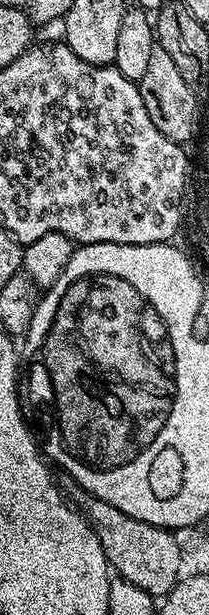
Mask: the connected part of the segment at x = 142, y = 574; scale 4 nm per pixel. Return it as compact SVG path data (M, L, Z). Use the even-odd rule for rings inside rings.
M62 478L59 486L66 498L85 515L95 529L110 568L120 578L131 581L154 598L161 599L168 595L179 580L177 570L180 551L174 532L168 528L151 526L149 522L139 521L138 518L120 512L113 505L99 501L86 493L73 479Z

